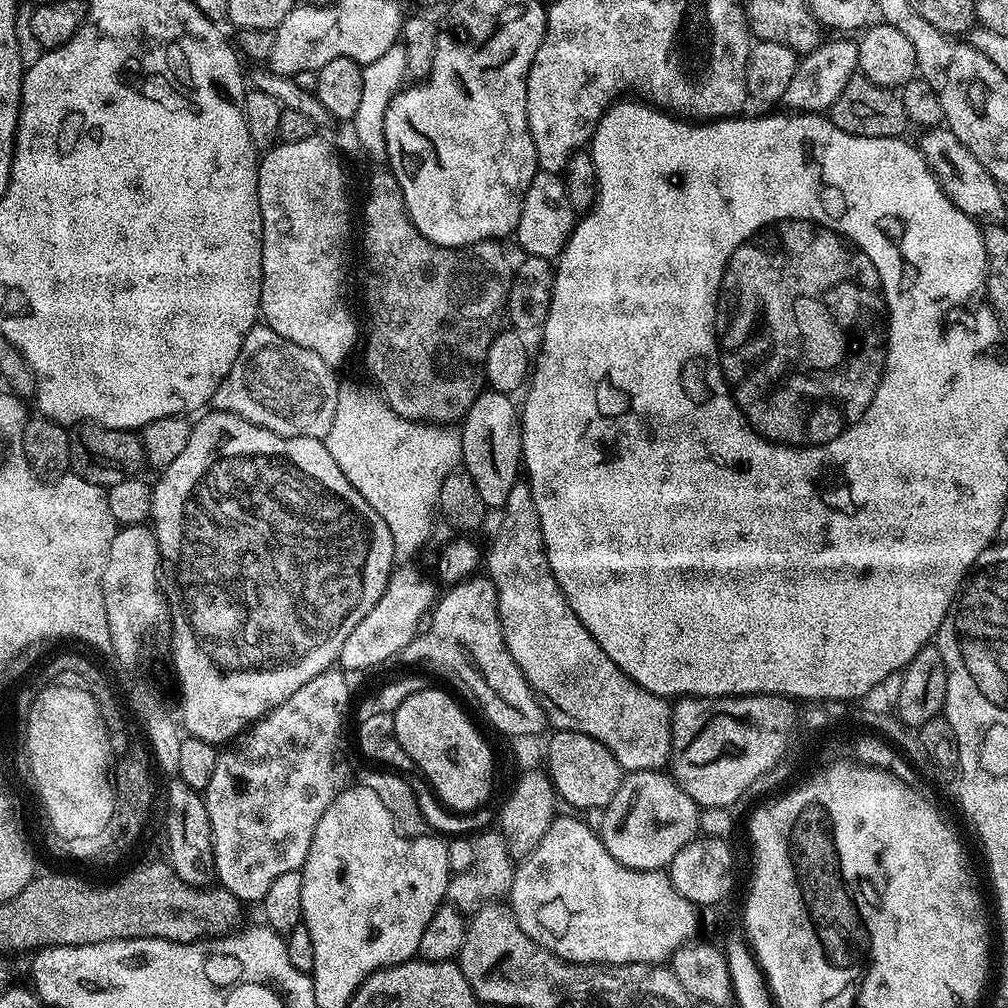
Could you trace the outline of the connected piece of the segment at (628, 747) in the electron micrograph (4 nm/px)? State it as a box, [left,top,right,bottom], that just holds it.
[486,478,672,773]

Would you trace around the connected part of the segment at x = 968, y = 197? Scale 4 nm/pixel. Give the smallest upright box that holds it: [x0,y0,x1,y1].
[918,126,1004,222]

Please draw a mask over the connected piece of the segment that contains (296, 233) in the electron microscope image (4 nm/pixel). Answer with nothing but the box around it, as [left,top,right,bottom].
[258,134,358,370]

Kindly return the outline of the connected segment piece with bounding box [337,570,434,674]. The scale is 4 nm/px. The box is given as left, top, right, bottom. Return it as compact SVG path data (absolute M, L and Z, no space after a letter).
M393 571L382 598L344 640L337 660L339 667L353 674L384 663L402 649L405 651L416 638L422 614L429 611L433 598L429 586L414 571Z

